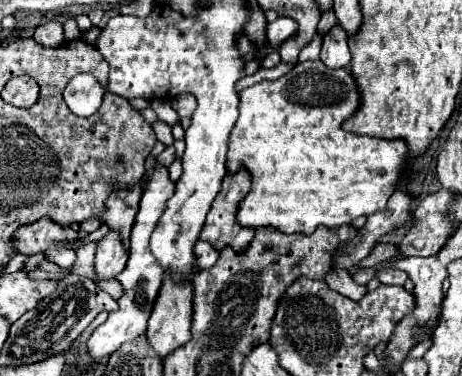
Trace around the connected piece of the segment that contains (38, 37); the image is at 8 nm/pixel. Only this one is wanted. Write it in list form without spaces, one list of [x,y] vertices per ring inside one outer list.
[[[51,21],[47,25],[41,25],[35,29],[33,39],[48,48],[59,47],[65,42],[63,25],[59,21]]]

